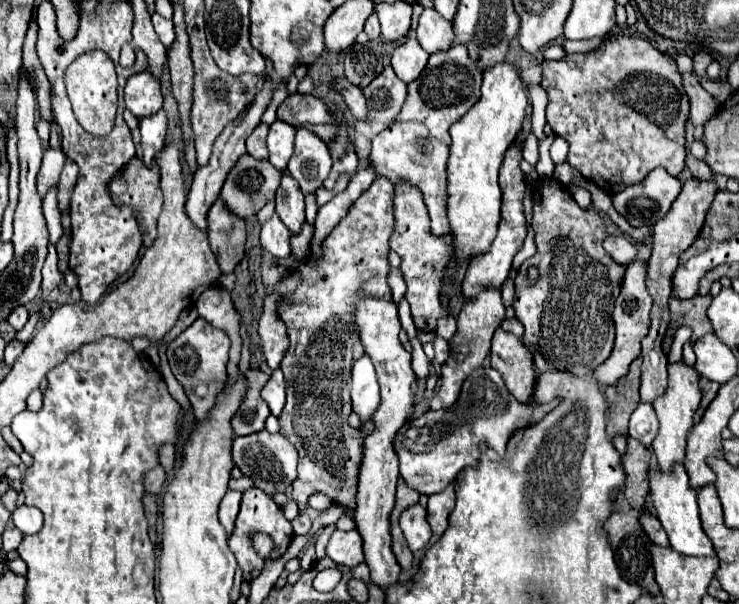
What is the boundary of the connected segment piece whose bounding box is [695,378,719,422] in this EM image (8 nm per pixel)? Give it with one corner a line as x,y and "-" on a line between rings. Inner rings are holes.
701,378
701,392
703,392
703,398
701,398
701,408
697,410
695,422
699,422
699,418
703,416
705,408
709,406
709,402
717,396
717,390
719,390
719,384
717,384
717,382
711,382
711,380
707,380
707,378

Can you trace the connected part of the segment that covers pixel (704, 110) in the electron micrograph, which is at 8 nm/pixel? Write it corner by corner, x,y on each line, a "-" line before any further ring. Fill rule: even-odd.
683,72
681,78
683,78
683,88
685,88
689,102
691,102
691,122
693,122
693,126
705,124
709,118
715,116
715,110
717,110
713,96
707,94
699,86
699,78
695,74

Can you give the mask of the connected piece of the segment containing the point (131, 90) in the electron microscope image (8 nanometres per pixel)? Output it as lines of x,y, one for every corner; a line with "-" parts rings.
147,70
129,76
125,86
125,104
137,118
153,116
161,110
163,96
159,78
147,74

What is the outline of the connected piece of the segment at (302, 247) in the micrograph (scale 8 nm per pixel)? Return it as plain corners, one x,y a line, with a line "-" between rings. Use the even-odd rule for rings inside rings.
305,220
301,232
299,234
291,234
291,248
293,248
293,252
297,252
299,256
305,256
305,250
309,250
311,238
313,238
313,226

